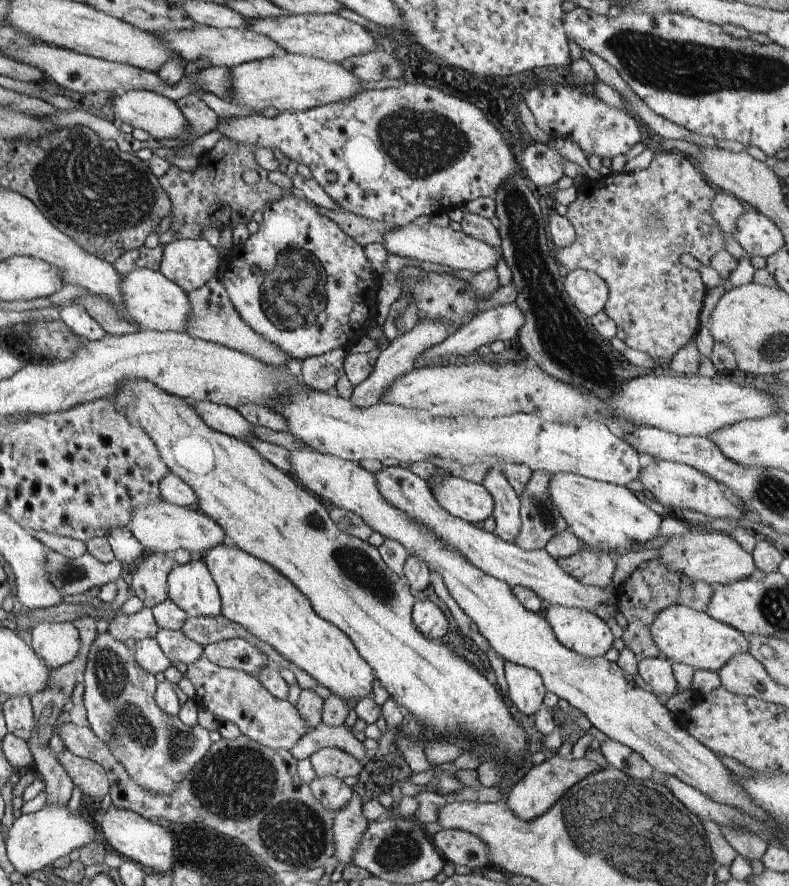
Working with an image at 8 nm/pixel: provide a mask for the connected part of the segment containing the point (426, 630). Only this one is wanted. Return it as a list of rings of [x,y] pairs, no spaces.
[[[428,598],[423,602],[414,603],[411,615],[417,630],[430,640],[447,638],[448,620],[442,610]]]

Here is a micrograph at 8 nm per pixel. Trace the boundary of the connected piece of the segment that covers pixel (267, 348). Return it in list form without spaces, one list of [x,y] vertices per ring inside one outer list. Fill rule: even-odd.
[[[217,276],[212,277],[202,288],[188,294],[188,298],[191,309],[189,319],[187,320],[188,326],[185,330],[190,336],[250,355],[256,360],[262,361],[267,365],[274,365],[275,367],[284,364],[286,360],[292,360],[288,353],[279,349],[277,345],[272,344],[272,342],[266,340],[257,332],[254,332],[242,320],[242,317],[230,302],[225,285]]]

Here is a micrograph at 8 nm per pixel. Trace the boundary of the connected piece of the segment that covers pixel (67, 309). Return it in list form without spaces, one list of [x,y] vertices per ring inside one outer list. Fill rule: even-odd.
[[[73,300],[56,306],[60,318],[74,334],[84,336],[90,341],[100,340],[106,334],[106,331],[94,320],[94,317],[89,315],[82,303],[75,303]]]

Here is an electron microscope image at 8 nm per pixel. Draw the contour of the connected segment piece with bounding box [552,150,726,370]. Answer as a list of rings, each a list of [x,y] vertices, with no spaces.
[[[662,150],[654,154],[650,166],[642,169],[638,173],[605,172],[597,179],[586,178],[586,181],[576,187],[576,198],[567,205],[567,212],[565,214],[565,217],[574,227],[576,238],[571,245],[565,246],[564,248],[558,249],[553,247],[552,254],[554,254],[559,264],[569,271],[573,271],[574,269],[586,269],[604,279],[608,287],[608,298],[603,308],[604,312],[617,324],[619,330],[624,330],[624,332],[628,334],[625,343],[630,349],[645,352],[656,361],[662,362],[662,370],[665,370],[676,352],[697,338],[699,316],[701,315],[703,300],[705,299],[705,288],[700,279],[700,272],[694,270],[694,268],[690,268],[690,266],[686,266],[686,264],[682,262],[682,256],[684,256],[684,254],[686,254],[686,256],[692,256],[694,260],[700,262],[700,266],[711,266],[713,256],[725,250],[725,234],[721,226],[713,219],[712,211],[710,211],[717,193],[714,191],[714,188],[710,187],[710,184],[703,177],[702,172],[700,172],[696,164],[692,162],[691,157],[674,150],[669,152]]]

